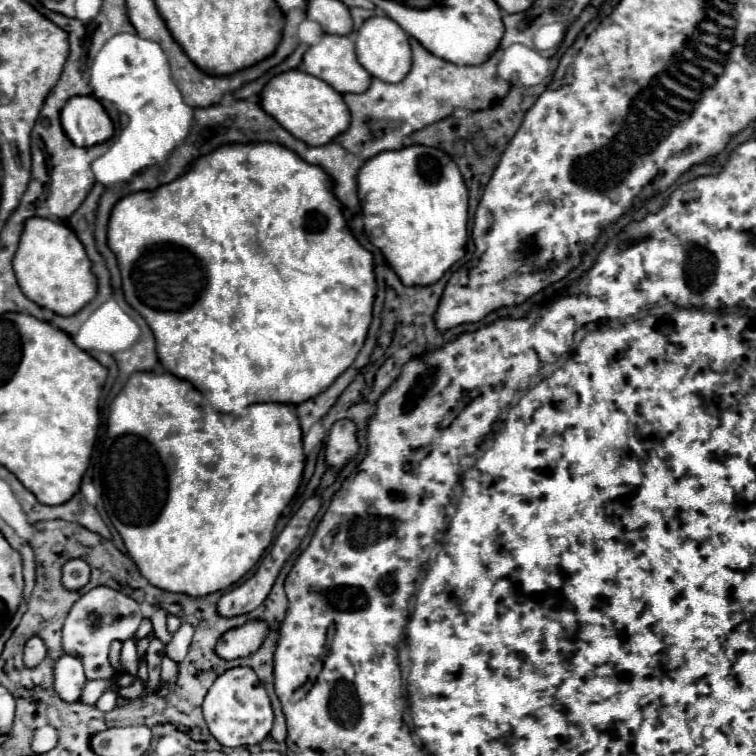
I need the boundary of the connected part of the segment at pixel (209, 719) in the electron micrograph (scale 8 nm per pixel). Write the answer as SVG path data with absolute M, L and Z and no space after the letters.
M234 667L220 675L202 703L204 719L208 723L210 733L224 747L240 747L240 745L258 745L266 739L272 729L274 713L270 705L270 697L262 687L258 675L250 667Z

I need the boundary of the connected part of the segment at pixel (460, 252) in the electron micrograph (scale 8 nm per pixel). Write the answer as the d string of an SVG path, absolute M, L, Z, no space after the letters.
M410 145L398 151L378 153L358 171L358 197L370 243L384 253L404 285L432 285L464 257L468 241L468 189L458 165L444 151Z

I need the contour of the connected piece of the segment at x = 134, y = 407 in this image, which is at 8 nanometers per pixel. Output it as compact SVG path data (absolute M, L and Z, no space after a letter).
M132 373L124 389L118 393L118 397L110 405L108 415L108 429L106 429L106 451L110 461L110 473L106 473L106 487L104 487L104 507L106 513L124 539L124 545L128 549L128 555L138 565L140 573L158 589L172 591L172 593L184 593L190 597L202 597L208 593L224 591L230 585L238 583L262 557L266 547L272 543L274 527L280 517L280 513L286 509L286 505L292 501L304 469L304 451L302 451L302 429L298 423L298 417L294 415L294 409L290 405L282 403L256 403L246 407L242 415L230 415L230 413L214 413L210 407L202 405L202 395L188 383L182 381L170 373Z

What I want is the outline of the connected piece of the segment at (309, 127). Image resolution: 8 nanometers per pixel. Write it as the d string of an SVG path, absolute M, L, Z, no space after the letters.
M298 69L272 77L260 93L260 103L268 115L278 119L278 123L286 127L286 131L308 145L326 145L334 137L344 133L350 125L350 111L342 95L334 91L328 83L322 83L322 79L302 73Z

